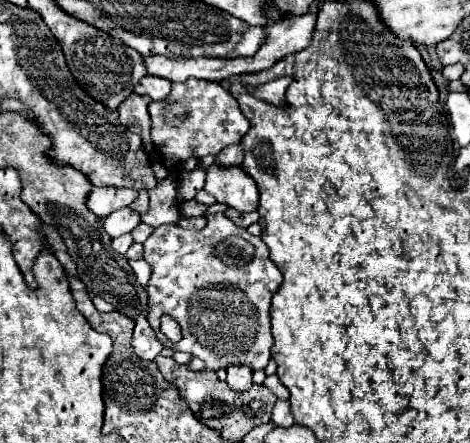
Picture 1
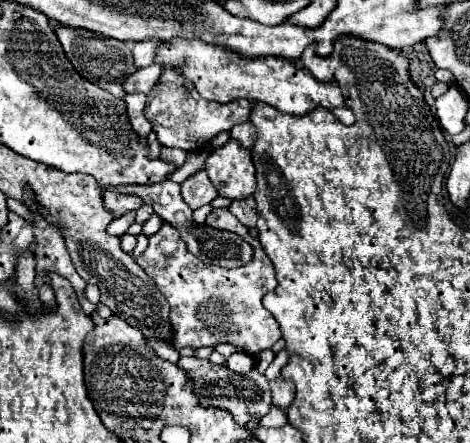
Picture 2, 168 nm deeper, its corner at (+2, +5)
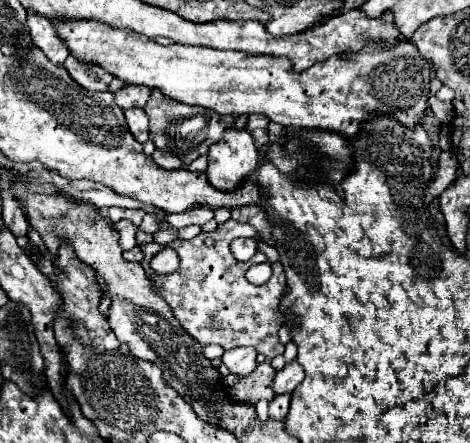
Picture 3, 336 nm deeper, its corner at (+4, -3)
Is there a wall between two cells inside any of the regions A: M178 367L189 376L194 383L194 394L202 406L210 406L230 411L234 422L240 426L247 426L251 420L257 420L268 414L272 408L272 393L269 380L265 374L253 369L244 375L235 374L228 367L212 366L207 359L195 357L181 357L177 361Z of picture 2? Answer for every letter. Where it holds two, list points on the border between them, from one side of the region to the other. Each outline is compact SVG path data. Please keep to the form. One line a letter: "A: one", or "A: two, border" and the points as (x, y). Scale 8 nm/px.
A: one

